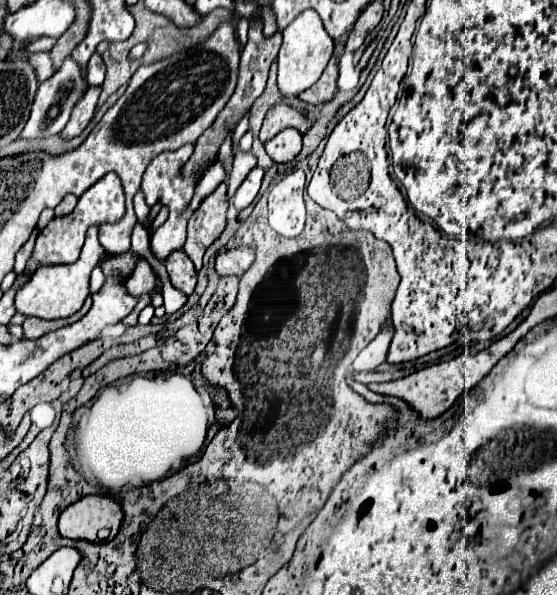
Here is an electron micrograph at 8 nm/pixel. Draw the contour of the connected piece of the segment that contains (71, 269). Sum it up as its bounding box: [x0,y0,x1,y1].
[16,228,106,318]

